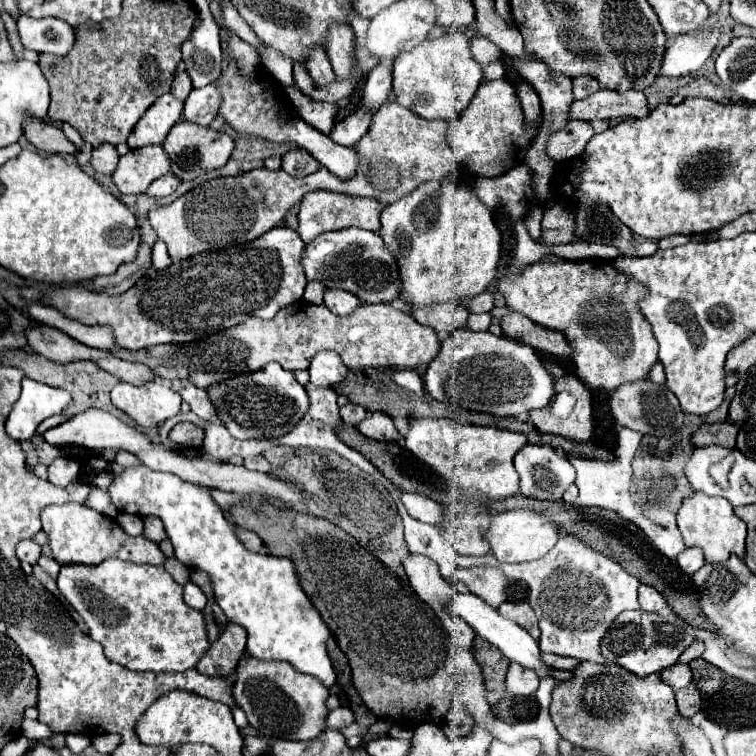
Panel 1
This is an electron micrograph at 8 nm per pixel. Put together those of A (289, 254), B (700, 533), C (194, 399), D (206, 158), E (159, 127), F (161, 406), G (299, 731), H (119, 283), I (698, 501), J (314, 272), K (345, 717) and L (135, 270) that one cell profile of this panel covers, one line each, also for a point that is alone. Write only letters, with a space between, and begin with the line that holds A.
A
B I
C
D
E
F
G
H L
J
K

